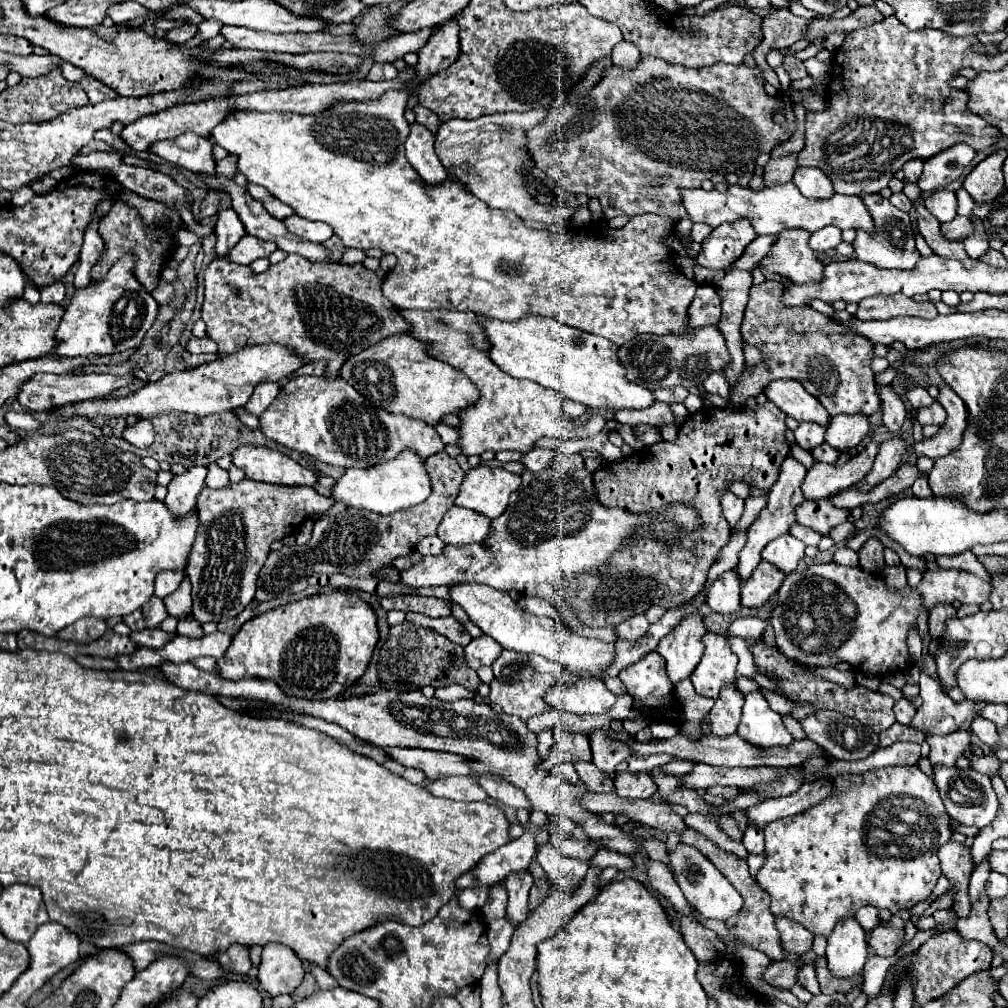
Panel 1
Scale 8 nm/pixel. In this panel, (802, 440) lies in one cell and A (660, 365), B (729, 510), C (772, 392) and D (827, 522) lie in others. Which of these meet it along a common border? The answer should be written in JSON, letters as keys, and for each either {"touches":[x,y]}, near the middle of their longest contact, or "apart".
{"A":"apart","B":"apart","C":{"touches":[813,421]},"D":"apart"}

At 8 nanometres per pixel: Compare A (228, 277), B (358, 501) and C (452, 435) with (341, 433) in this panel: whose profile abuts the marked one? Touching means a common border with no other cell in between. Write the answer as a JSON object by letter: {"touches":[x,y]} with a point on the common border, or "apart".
{"A":{"touches":[331,378]},"B":{"touches":[387,461]},"C":{"touches":[439,436]}}

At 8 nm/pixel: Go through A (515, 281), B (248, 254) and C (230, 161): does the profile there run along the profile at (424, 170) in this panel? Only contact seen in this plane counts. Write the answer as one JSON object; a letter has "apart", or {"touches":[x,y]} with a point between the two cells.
{"A":{"touches":[414,167]},"B":"apart","C":"apart"}

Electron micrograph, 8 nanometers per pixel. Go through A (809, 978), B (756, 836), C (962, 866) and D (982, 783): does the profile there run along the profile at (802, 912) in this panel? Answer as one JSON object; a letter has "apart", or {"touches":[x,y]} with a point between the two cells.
{"A":"apart","B":{"touches":[764,840]},"C":{"touches":[938,857]},"D":{"touches":[942,800]}}

